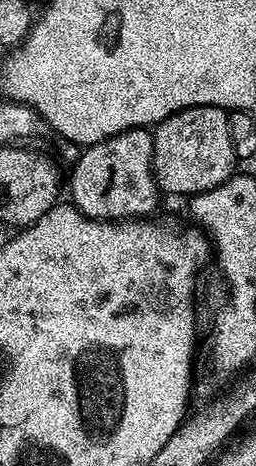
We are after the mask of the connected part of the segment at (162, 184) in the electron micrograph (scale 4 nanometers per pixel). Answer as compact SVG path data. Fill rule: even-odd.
M198 105L171 113L154 126L155 183L164 194L204 193L233 176L237 169L237 158L233 151L233 139L229 135L228 116L228 110L212 105Z

